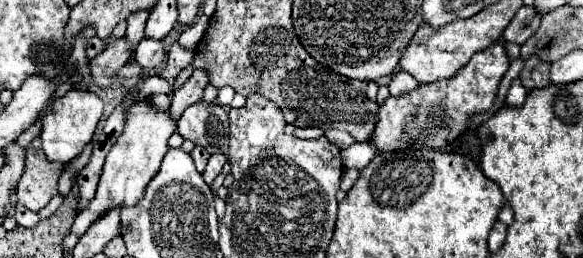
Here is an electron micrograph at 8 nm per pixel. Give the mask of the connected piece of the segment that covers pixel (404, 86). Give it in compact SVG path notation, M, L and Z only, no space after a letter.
M396 71L388 83L388 89L390 89L390 95L392 97L400 97L404 93L410 93L412 89L416 89L420 83L406 71Z

